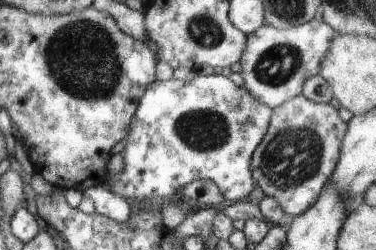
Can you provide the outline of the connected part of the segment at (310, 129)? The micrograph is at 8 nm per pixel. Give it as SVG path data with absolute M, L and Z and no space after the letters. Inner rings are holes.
M302 94L271 110L267 132L250 157L249 170L255 185L273 198L283 214L297 217L317 201L321 186L333 173L347 124L328 103L315 103Z

